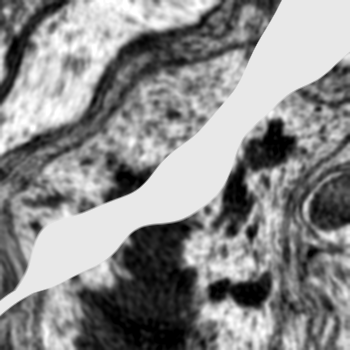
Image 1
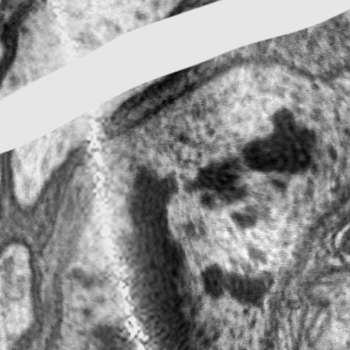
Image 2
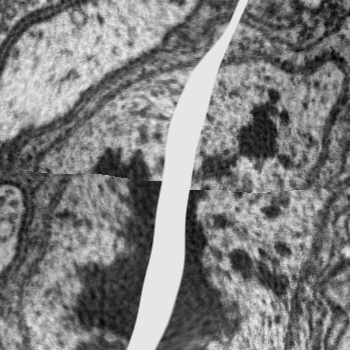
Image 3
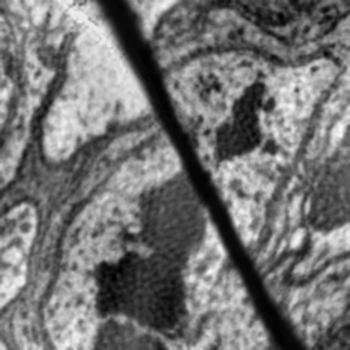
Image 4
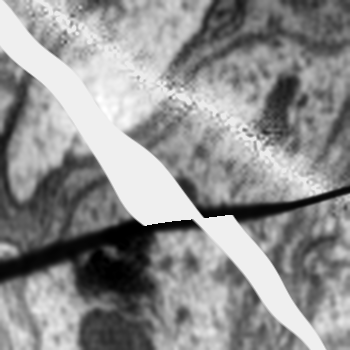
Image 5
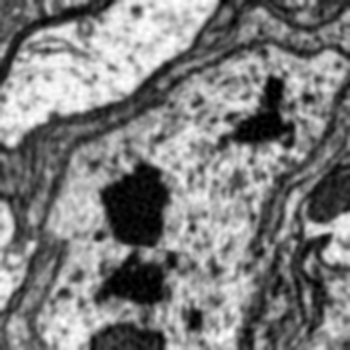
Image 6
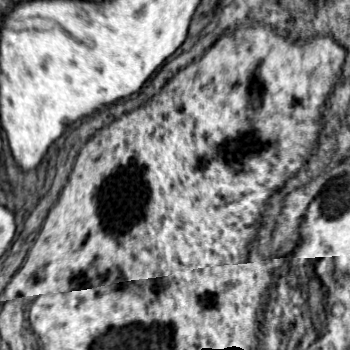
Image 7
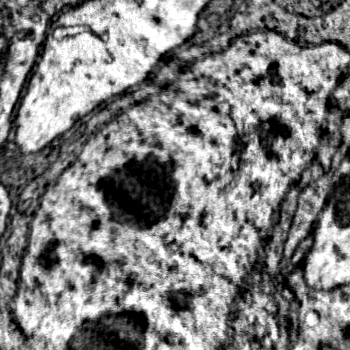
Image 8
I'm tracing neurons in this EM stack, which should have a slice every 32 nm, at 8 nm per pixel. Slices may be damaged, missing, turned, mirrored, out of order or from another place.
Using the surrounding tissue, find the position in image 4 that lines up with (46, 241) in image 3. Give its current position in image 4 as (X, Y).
(58, 264)

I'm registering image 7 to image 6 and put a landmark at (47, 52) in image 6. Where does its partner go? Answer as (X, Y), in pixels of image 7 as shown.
(36, 34)

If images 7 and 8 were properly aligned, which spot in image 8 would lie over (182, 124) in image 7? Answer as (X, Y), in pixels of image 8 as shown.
(218, 111)

